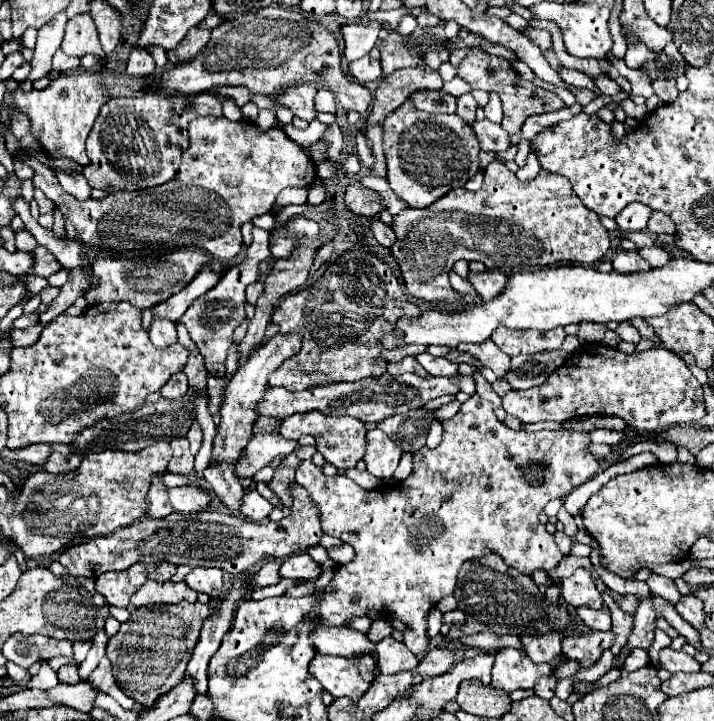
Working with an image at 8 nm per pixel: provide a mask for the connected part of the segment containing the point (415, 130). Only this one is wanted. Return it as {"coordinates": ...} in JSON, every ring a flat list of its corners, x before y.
{"coordinates":[[411,100,401,104,383,122,387,180,411,208,425,208,451,188,461,188,479,172,479,142,469,124,457,114,427,114,415,110]]}

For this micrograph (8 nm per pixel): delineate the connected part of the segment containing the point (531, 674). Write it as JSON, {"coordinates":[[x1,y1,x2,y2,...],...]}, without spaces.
{"coordinates":[[503,648,495,654,491,684,505,692,513,692,513,688,533,688,535,680,545,672,551,672,549,664,535,664,526,654]]}

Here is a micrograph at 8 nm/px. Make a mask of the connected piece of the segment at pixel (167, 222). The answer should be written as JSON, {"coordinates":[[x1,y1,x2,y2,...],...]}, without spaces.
{"coordinates":[[223,116,189,122,189,148,183,152,177,176,153,190,117,192,103,200,79,202,61,188,49,166,25,152,15,152,15,158,35,170,33,186,63,212,67,238,77,238,97,252,119,258,159,256,177,248,205,248,217,260,229,262,243,246,243,222,269,212,283,188,303,188,315,180,313,162,301,146,287,138,283,128,261,130,250,120,234,122]]}

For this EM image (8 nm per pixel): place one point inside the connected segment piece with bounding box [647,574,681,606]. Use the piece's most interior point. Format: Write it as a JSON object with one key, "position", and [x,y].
{"position":[660,586]}

